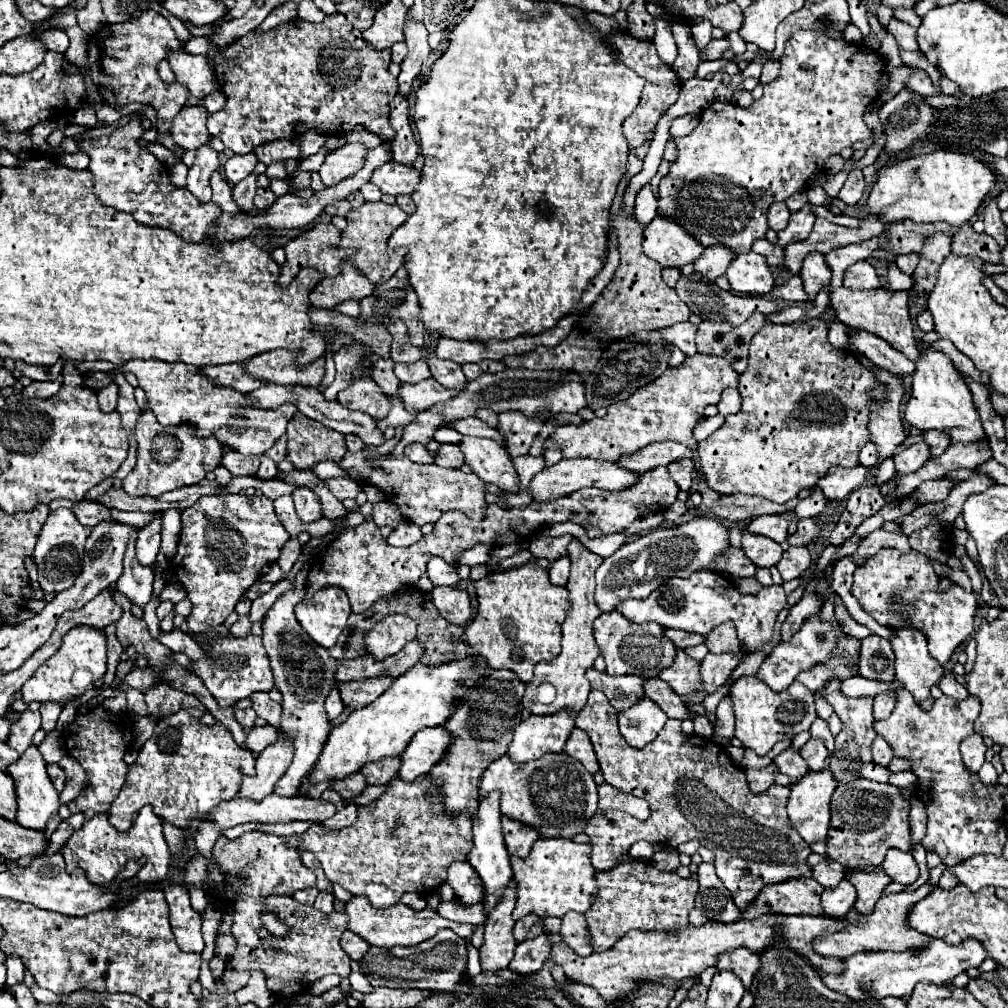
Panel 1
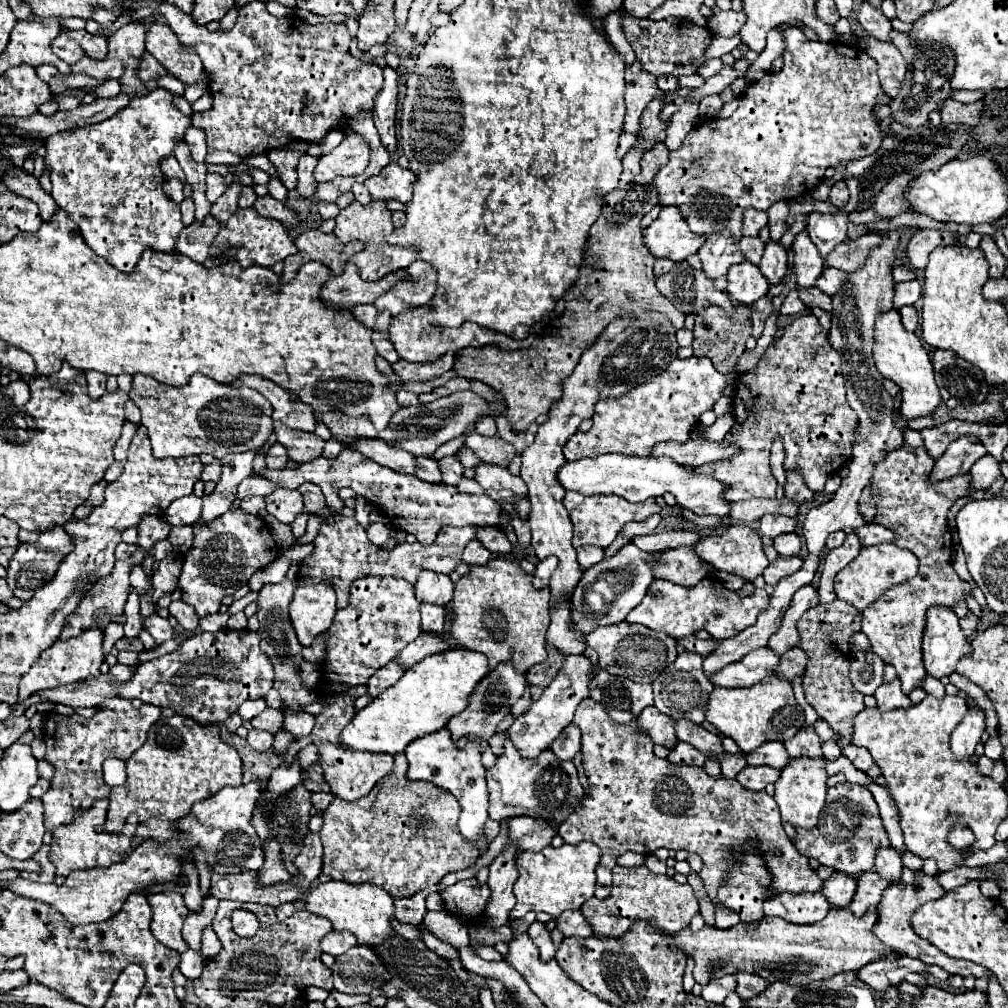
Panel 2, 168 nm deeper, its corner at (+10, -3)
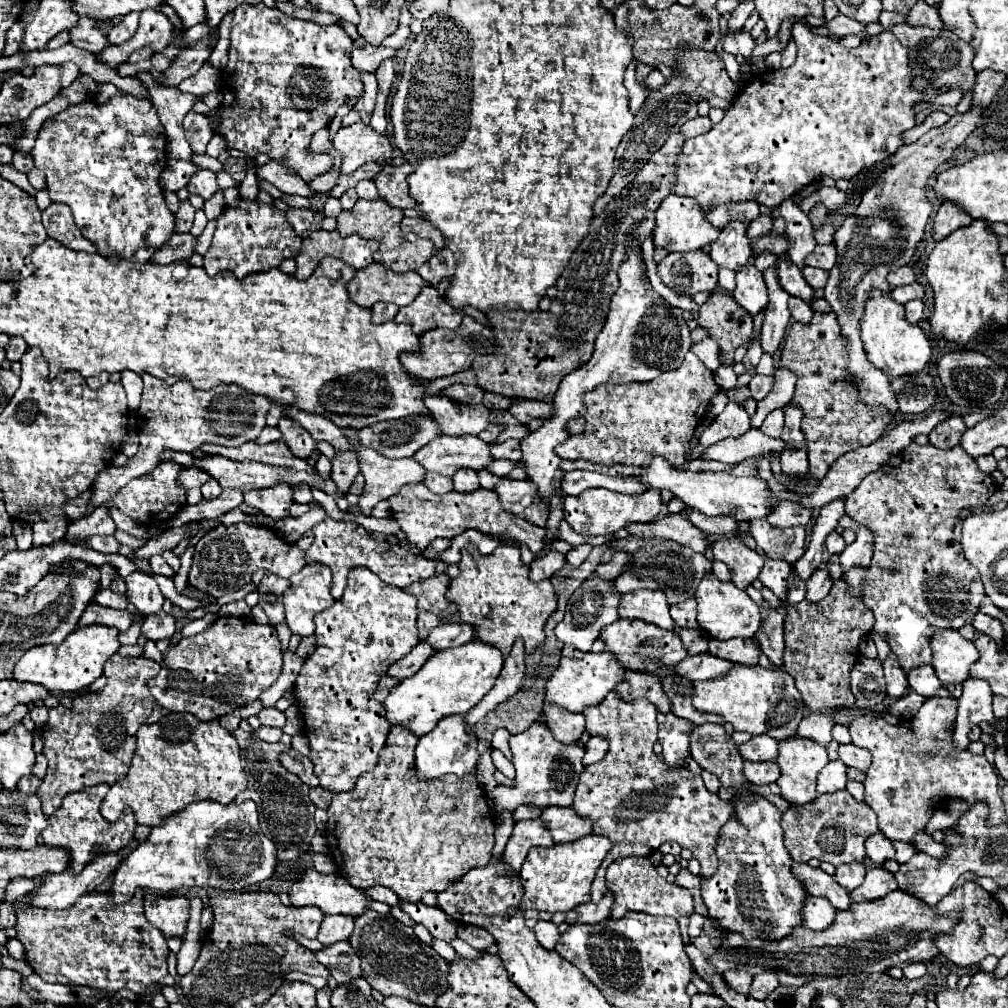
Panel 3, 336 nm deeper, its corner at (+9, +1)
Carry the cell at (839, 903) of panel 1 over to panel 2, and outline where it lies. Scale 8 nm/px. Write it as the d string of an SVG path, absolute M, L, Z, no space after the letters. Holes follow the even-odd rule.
M835 871L823 883L821 893L827 897L829 905L833 905L833 907L847 907L851 903L851 897L855 893L855 887L857 887L857 881L851 875L841 873L841 871Z

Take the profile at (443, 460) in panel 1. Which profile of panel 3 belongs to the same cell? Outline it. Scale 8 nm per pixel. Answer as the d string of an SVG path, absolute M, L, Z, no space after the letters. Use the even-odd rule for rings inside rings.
M458 471L458 475L454 475L452 479L454 479L454 491L470 493L470 491L476 491L480 487L476 471Z

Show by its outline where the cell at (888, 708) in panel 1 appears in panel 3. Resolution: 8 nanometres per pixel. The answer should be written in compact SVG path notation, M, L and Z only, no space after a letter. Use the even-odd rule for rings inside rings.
M890 651L886 661L882 661L884 667L884 677L886 677L886 689L888 689L888 697L890 699L898 699L906 693L908 689L908 681L906 681L906 673L902 671L902 667L898 665L896 655Z

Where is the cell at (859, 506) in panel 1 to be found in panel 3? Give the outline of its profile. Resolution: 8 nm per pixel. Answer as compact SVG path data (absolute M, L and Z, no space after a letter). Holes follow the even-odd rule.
M830 533L830 535L826 537L826 551L828 551L830 555L840 555L840 553L844 551L844 547L846 547L846 543L844 543L842 535Z

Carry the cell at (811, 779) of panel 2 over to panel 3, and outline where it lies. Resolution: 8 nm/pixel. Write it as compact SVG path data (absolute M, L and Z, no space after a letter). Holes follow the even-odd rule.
M790 737L786 741L780 741L778 745L778 757L776 763L780 765L780 779L776 781L782 797L790 803L790 805L804 805L804 803L812 803L816 799L816 779L820 769L828 763L828 753L826 747L812 741L812 739L802 739L802 737Z

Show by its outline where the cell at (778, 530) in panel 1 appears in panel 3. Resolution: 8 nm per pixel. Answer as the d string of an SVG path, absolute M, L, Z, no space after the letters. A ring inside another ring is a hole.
M780 501L778 507L774 509L774 515L770 515L768 521L774 523L776 527L796 527L796 525L808 525L810 519L812 509L790 501Z

